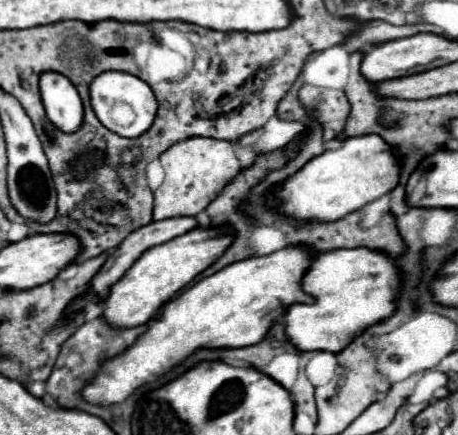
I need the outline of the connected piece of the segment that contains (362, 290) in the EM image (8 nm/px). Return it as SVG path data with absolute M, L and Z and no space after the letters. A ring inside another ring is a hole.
M328 250L312 254L310 268L302 278L302 290L310 294L314 302L292 304L282 314L288 342L300 352L326 350L336 354L354 336L394 312L398 268L386 254L374 254L374 250Z

